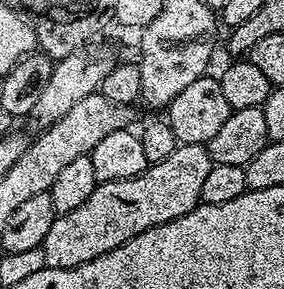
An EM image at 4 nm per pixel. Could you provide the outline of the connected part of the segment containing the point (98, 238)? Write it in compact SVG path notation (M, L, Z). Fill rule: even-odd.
M179 144L165 160L150 163L146 170L129 180L98 183L81 208L73 208L73 212L65 212L53 220L53 228L49 228L42 245L45 267L77 268L149 228L185 216L200 205L201 187L212 165L206 145Z

